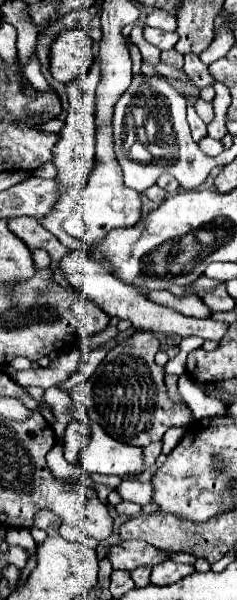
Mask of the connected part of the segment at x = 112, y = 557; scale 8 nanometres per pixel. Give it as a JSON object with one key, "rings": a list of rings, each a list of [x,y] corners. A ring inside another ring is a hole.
{"rings":[[[123,541],[109,551],[109,561],[115,569],[133,571],[137,567],[155,567],[171,559],[169,551],[161,551],[145,541]]]}

